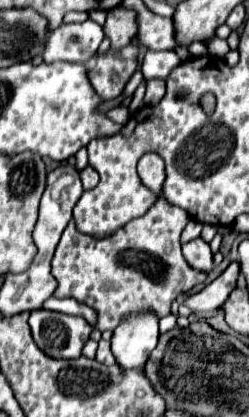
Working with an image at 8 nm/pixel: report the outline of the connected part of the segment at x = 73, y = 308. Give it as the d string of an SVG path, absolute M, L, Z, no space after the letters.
M49 298L43 302L41 306L43 310L51 310L51 312L61 312L61 314L69 314L69 316L83 316L89 324L93 324L93 318L97 318L97 314L93 314L93 310L89 310L89 306L73 300L73 298Z

